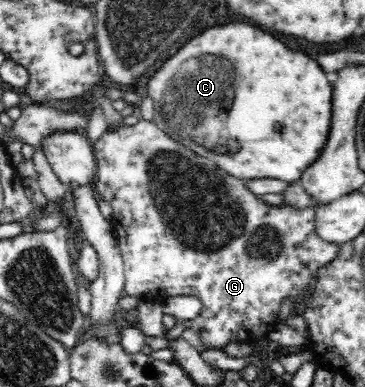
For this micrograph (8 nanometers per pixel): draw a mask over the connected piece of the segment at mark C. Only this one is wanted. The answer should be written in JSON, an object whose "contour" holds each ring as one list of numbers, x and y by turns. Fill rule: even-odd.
{"contour":[[239,22,209,28,203,34,195,36,191,42,187,42,173,58,165,61,163,66,149,79,147,93,154,102,155,116,153,122,160,130,163,130,171,138,196,152,199,156,213,160,217,166,221,166,225,172,238,179,251,180,269,177,285,182,297,182,303,172,321,156,330,135,331,116,333,116,333,104,331,104,333,85,329,82,327,74,323,72,323,68,313,58,309,58,307,54,287,48,281,40,273,38,271,34,267,34,267,32,263,32,255,26,247,26,247,24,239,24]]}

